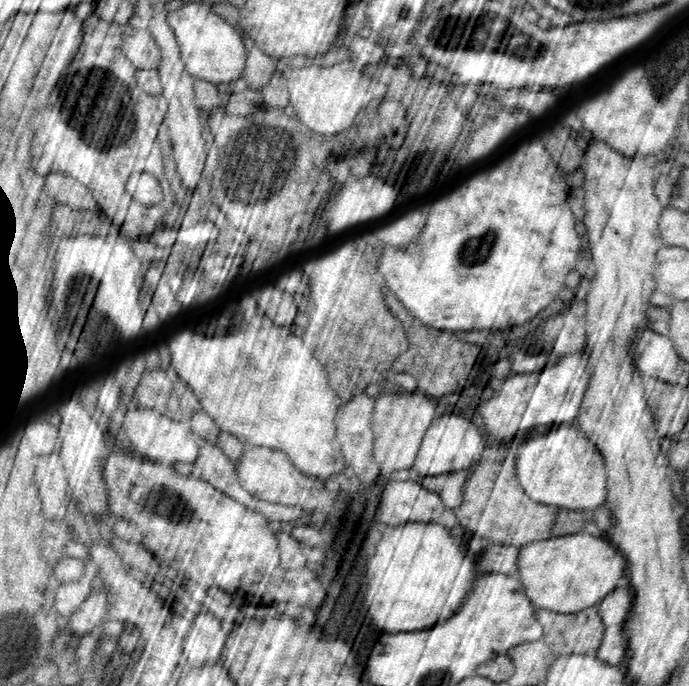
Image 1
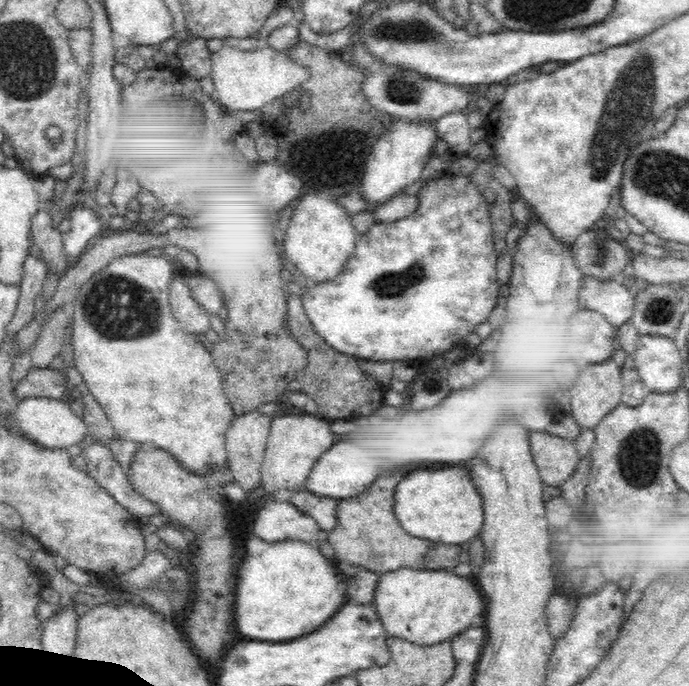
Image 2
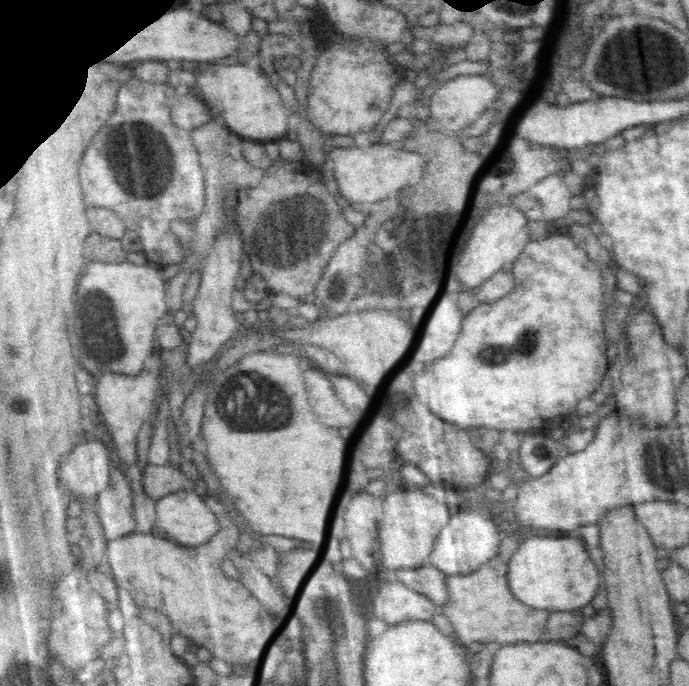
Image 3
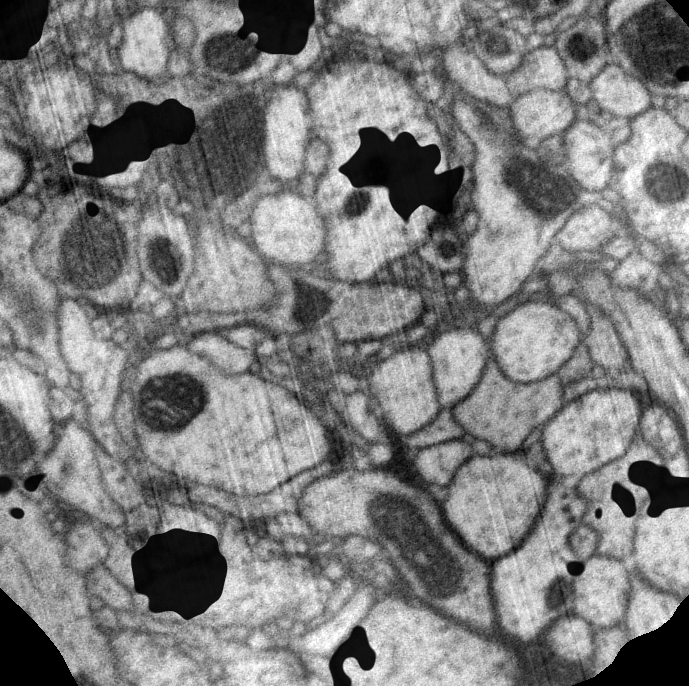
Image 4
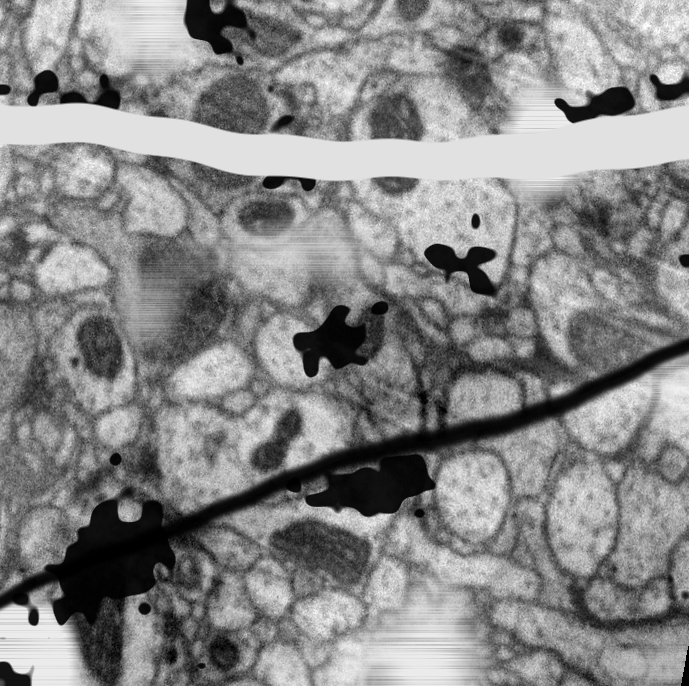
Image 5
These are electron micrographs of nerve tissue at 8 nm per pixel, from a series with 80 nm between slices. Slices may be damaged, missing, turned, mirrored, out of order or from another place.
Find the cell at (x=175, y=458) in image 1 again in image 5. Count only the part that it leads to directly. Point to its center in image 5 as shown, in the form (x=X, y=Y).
(x=515, y=76)

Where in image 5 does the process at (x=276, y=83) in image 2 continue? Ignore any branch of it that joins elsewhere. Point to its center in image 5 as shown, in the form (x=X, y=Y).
(x=156, y=208)

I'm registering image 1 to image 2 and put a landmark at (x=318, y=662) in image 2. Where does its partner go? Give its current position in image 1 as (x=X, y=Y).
(x=463, y=646)

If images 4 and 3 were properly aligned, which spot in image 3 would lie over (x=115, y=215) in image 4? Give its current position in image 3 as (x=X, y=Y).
(x=325, y=222)

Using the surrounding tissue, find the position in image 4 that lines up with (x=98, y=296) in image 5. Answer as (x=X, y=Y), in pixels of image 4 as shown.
(x=184, y=73)

